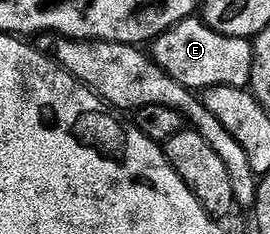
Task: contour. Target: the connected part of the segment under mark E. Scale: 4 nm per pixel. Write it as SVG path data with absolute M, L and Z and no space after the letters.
M202 17L185 18L169 28L153 42L149 53L160 68L177 84L196 92L206 92L214 86L247 88L253 72L253 45L248 39L223 35L208 26Z

